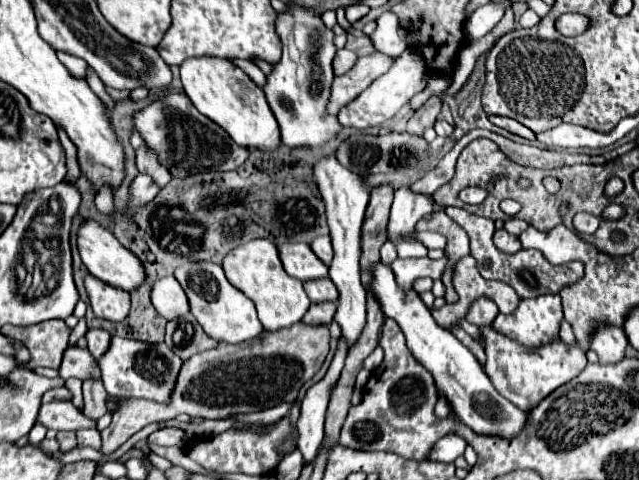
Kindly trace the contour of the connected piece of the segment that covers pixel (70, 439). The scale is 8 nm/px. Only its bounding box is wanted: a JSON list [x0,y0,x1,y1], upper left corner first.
[58,431,76,453]

